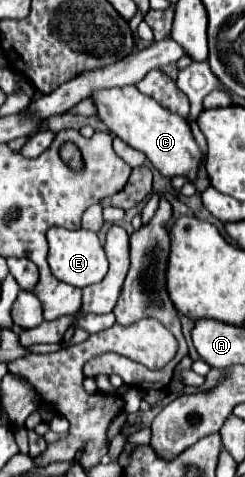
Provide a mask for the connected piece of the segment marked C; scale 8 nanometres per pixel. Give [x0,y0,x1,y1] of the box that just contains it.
[94,85,202,183]

